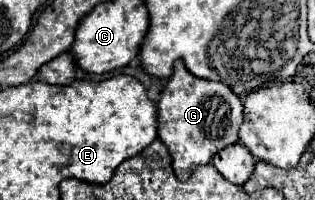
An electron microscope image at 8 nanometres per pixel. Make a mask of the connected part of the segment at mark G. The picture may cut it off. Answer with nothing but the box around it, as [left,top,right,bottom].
[157,60,243,180]

